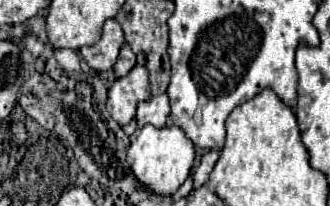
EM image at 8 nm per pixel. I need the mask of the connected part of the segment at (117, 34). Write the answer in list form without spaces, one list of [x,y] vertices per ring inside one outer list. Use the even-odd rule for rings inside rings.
[[[110,18],[104,22],[104,32],[102,32],[100,42],[96,42],[92,46],[82,46],[80,54],[92,70],[96,70],[96,72],[112,70],[122,44],[124,44],[122,26],[114,18]]]

